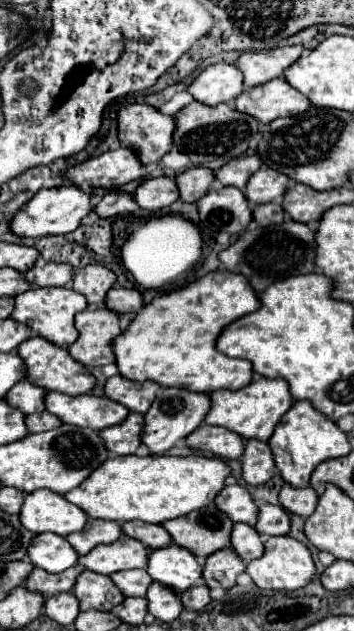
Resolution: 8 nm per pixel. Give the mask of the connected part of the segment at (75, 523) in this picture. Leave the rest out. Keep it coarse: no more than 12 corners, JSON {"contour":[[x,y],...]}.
{"contour":[[46,489],[28,493],[18,517],[34,535],[62,537],[88,519]]}

